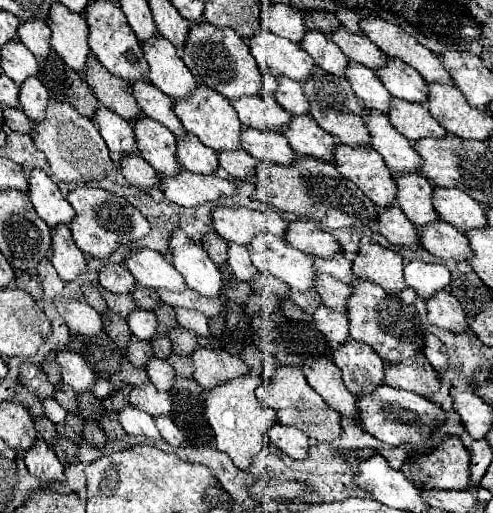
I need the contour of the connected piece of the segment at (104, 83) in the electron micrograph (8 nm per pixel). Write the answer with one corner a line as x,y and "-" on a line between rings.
90,55
90,65
82,77
94,89
94,95
100,101
100,105
108,107
110,111
114,111
130,123
142,117
142,109
134,99
132,85
106,71
94,55

